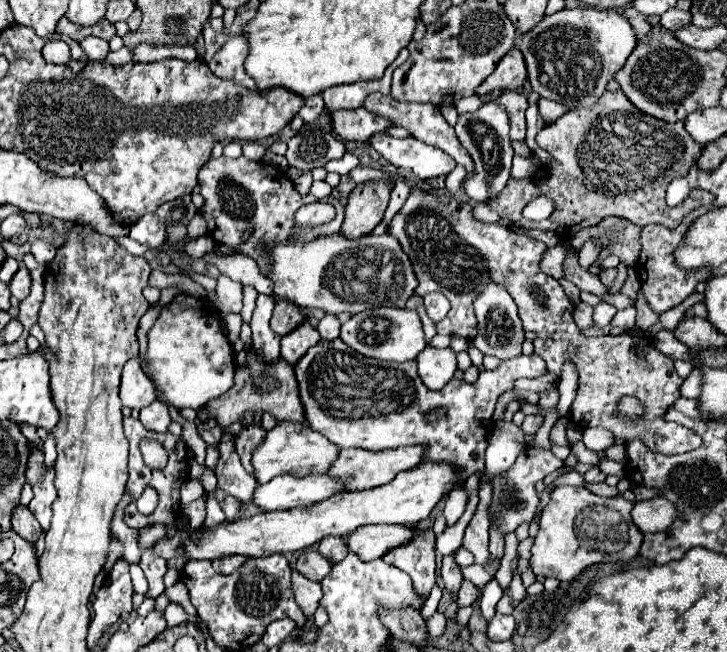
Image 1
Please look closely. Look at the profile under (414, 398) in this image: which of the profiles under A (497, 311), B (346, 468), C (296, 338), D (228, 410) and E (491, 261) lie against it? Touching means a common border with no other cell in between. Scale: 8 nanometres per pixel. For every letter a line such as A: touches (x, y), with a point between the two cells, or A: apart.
A: touches (511, 357)
B: touches (389, 449)
C: touches (307, 351)
D: touches (299, 394)
E: touches (542, 359)

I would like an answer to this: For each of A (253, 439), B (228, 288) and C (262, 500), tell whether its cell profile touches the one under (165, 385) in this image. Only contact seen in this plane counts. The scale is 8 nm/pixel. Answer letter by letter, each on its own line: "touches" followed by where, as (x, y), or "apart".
A: apart
B: touches (216, 307)
C: apart

